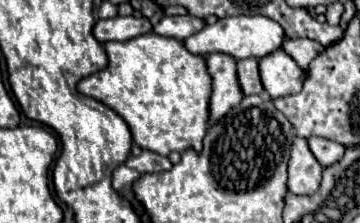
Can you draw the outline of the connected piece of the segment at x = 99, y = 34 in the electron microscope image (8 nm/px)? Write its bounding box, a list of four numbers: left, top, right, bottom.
[94,16,152,42]

